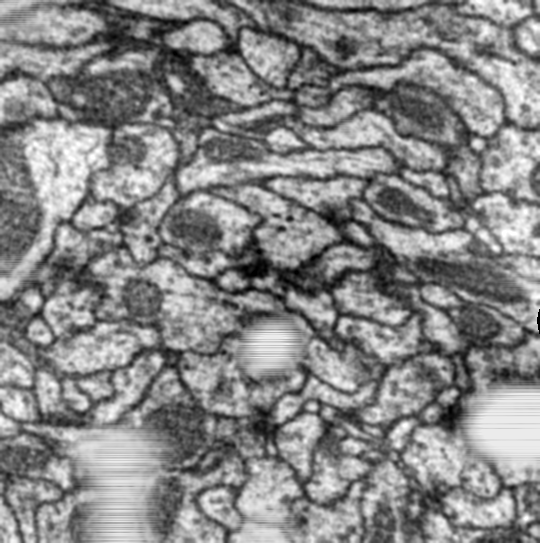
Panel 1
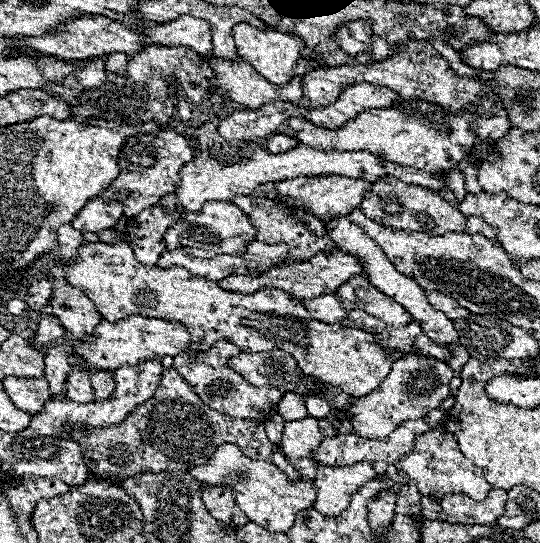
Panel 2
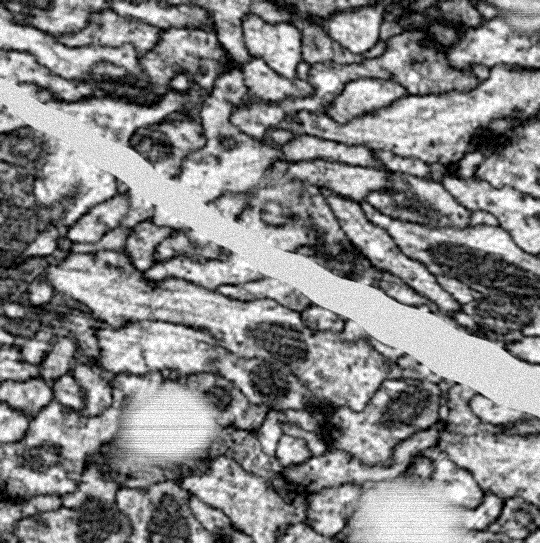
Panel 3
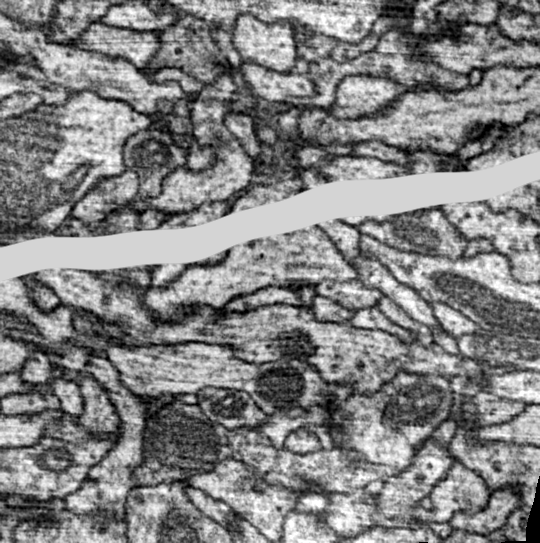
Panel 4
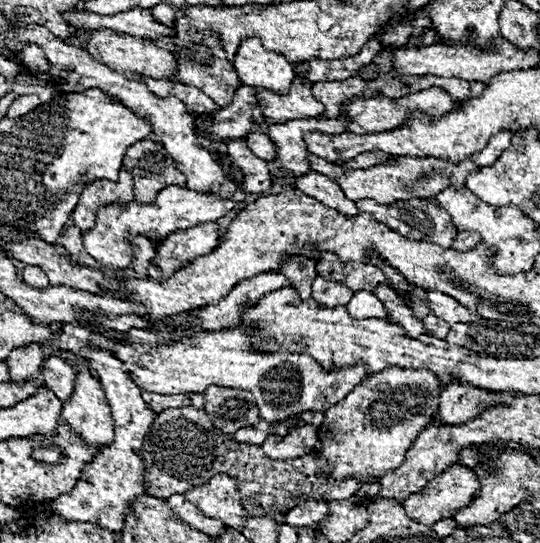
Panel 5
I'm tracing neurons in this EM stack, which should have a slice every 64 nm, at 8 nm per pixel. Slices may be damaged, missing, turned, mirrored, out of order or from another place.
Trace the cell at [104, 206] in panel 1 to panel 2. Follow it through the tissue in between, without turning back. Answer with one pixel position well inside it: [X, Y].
[97, 216]

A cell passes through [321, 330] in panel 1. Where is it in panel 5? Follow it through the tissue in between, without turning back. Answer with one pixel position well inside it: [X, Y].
[328, 294]

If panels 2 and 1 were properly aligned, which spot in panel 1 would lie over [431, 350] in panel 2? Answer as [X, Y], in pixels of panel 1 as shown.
[429, 344]

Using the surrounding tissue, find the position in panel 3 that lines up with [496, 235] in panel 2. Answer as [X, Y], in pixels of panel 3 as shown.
[502, 225]

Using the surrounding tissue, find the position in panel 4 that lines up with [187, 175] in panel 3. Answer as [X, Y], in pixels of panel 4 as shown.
[178, 178]

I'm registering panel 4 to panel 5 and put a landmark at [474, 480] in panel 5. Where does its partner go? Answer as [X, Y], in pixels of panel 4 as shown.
[481, 485]

